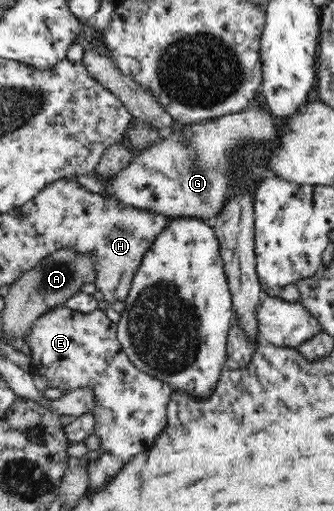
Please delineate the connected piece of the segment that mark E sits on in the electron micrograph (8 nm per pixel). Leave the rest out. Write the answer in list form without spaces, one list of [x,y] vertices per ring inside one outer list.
[[[65,305],[51,308],[41,317],[37,317],[37,321],[33,321],[33,325],[29,327],[29,334],[23,339],[31,348],[32,365],[37,367],[37,375],[47,377],[50,387],[59,387],[69,392],[81,387],[93,390],[96,401],[91,411],[96,417],[94,434],[100,438],[100,451],[103,453],[100,462],[88,465],[88,491],[101,489],[101,485],[107,485],[133,455],[149,449],[157,439],[157,435],[165,429],[168,403],[174,388],[167,382],[141,371],[129,359],[118,341],[116,323],[107,317],[104,310],[81,313]]]

